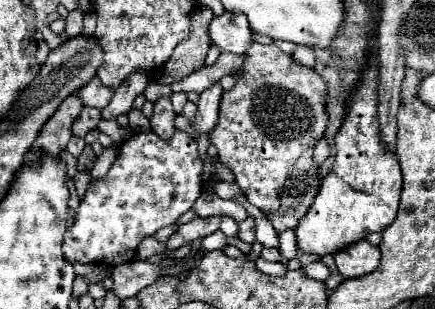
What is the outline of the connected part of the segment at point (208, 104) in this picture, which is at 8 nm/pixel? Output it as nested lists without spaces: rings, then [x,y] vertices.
[[[213,84],[211,88],[207,88],[205,92],[201,92],[195,118],[189,120],[183,115],[177,115],[175,118],[177,130],[185,130],[187,134],[193,136],[193,140],[197,140],[201,134],[209,136],[211,130],[213,130],[213,126],[217,124],[221,94],[223,94],[223,90],[221,90],[219,84]]]

